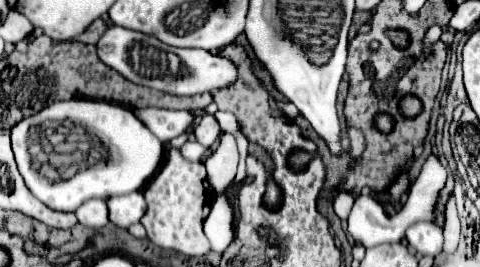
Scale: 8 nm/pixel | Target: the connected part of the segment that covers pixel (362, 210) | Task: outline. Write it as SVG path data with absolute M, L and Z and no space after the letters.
M355 199L347 218L347 232L355 238L355 242L369 248L383 242L401 242L405 238L405 224L401 220L385 218L382 212L378 201Z

